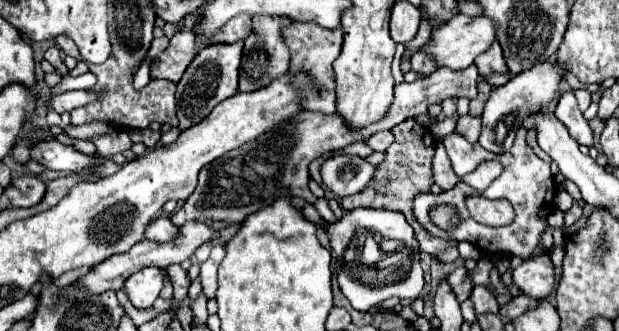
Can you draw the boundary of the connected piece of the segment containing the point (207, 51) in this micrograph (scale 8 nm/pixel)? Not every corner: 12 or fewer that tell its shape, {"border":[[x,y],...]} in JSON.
{"border":[[243,41],[211,43],[177,83],[177,127],[237,93]]}

